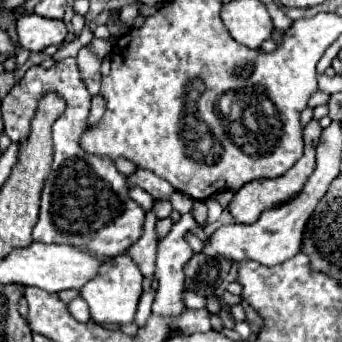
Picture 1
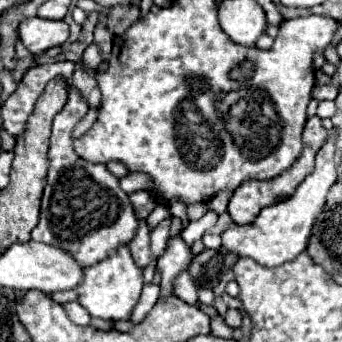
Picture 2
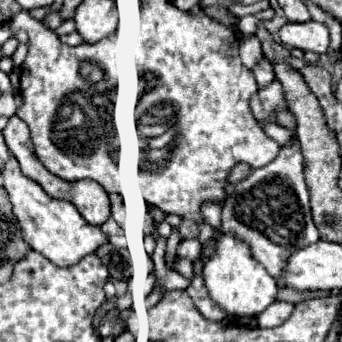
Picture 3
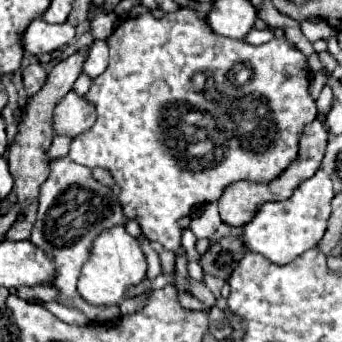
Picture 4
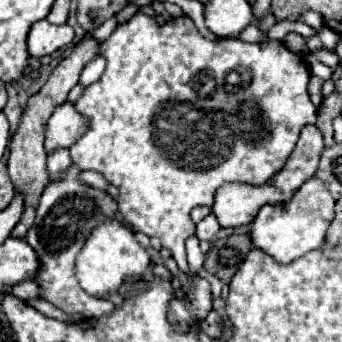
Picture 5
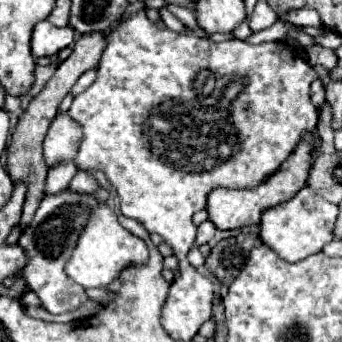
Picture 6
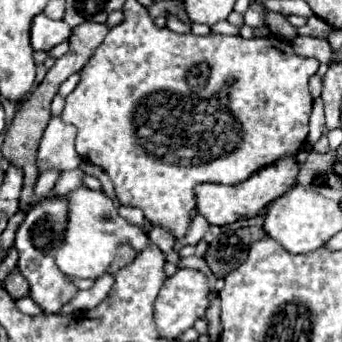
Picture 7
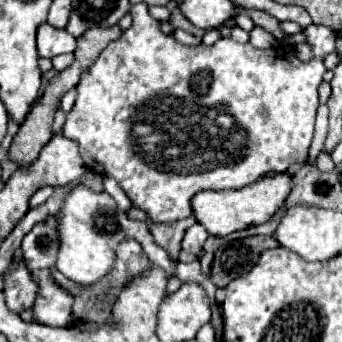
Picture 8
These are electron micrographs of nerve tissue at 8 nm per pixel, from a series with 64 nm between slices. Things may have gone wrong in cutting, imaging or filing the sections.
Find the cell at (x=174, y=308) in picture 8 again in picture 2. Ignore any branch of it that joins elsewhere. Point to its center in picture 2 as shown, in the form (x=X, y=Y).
(x=201, y=116)

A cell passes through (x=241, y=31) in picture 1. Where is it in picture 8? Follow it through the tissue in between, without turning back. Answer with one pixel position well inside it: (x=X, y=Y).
(x=205, y=6)

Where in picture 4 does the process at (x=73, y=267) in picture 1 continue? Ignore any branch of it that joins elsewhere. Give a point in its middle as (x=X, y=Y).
(x=12, y=264)

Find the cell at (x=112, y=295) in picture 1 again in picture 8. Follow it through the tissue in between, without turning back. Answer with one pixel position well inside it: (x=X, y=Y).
(x=90, y=226)

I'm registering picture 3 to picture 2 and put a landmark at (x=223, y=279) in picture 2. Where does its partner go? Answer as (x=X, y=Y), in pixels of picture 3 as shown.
(x=114, y=279)

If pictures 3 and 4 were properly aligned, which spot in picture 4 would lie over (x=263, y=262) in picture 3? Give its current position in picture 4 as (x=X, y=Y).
(x=86, y=262)

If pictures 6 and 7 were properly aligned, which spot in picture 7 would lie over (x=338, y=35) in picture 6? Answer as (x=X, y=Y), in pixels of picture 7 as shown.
(x=334, y=27)

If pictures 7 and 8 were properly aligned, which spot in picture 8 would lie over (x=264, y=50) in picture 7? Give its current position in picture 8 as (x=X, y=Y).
(x=268, y=58)

